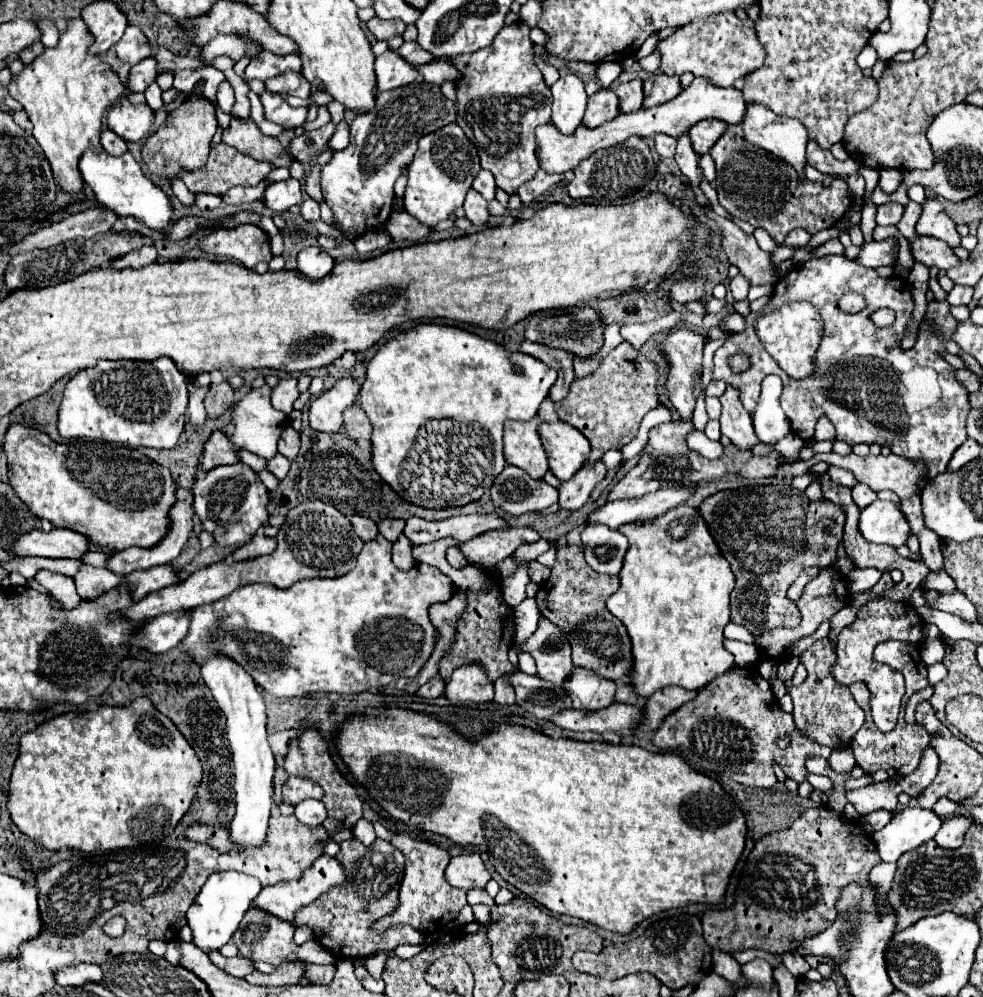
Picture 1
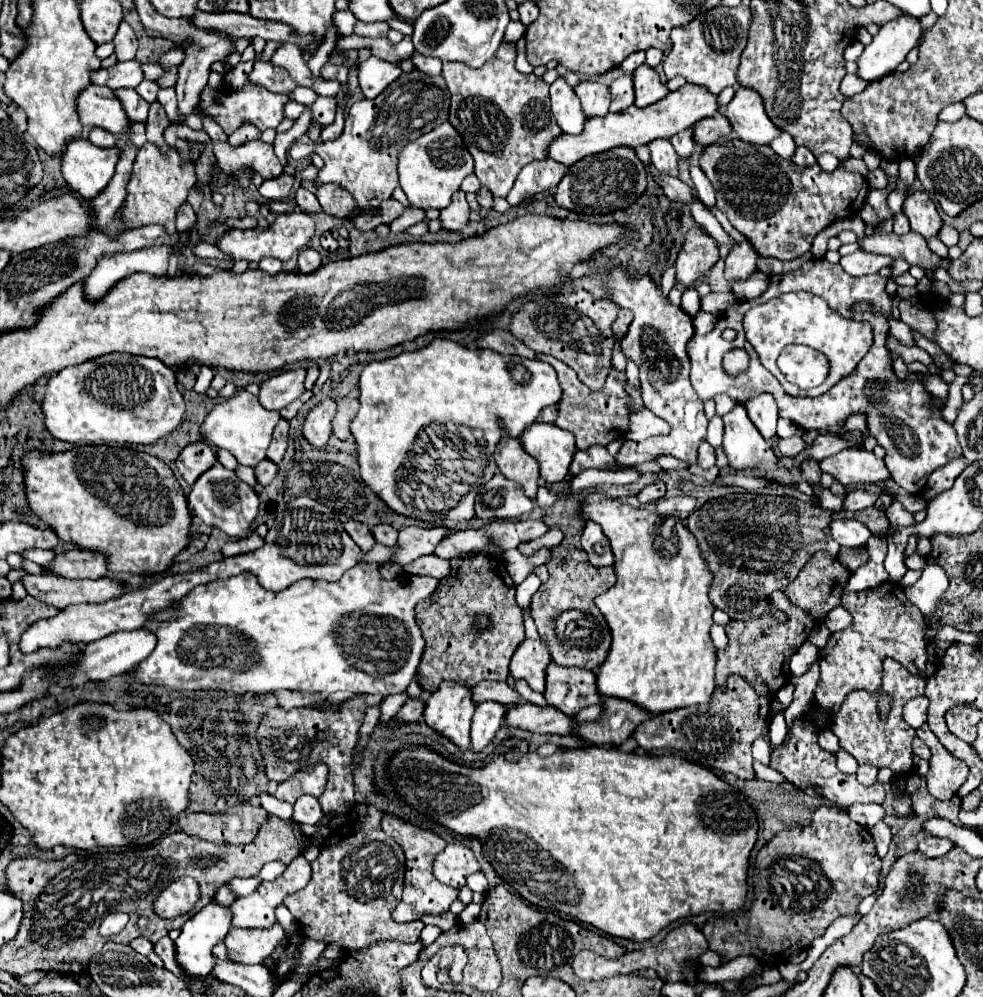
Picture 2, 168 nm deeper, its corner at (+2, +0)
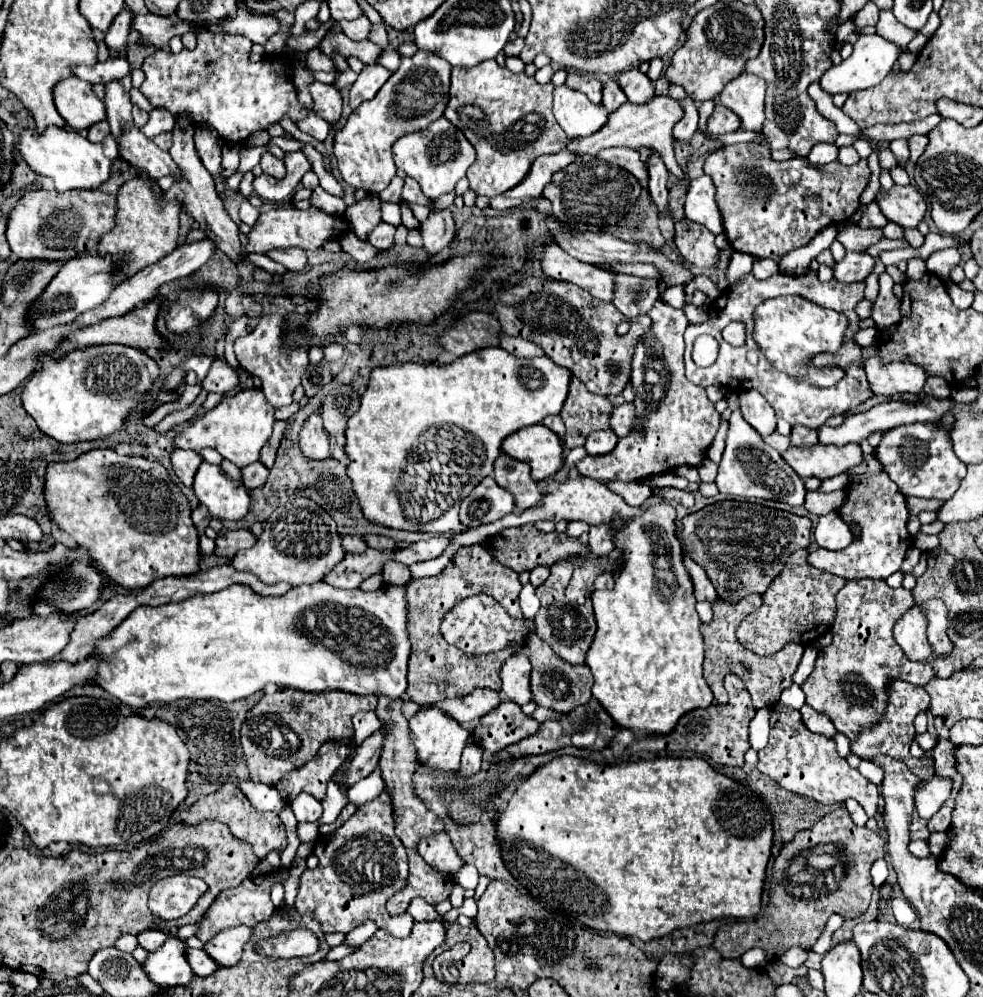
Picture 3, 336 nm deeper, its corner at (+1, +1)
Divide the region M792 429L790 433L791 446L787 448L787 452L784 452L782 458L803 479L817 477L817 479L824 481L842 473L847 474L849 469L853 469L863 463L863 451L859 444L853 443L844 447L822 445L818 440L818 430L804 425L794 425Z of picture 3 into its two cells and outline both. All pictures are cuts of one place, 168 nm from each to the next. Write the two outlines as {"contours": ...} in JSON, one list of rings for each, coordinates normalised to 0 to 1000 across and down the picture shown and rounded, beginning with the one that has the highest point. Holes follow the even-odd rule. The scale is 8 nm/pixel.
{"contours":[[[[808,426],[806,428],[804,443],[806,448],[828,448],[829,445],[833,444],[832,431],[818,426]]],[[[829,445],[828,448],[814,449],[803,447],[796,456],[802,466],[813,478],[831,478],[835,482],[863,474],[878,464],[878,452],[874,445],[863,445],[859,448]]]]}

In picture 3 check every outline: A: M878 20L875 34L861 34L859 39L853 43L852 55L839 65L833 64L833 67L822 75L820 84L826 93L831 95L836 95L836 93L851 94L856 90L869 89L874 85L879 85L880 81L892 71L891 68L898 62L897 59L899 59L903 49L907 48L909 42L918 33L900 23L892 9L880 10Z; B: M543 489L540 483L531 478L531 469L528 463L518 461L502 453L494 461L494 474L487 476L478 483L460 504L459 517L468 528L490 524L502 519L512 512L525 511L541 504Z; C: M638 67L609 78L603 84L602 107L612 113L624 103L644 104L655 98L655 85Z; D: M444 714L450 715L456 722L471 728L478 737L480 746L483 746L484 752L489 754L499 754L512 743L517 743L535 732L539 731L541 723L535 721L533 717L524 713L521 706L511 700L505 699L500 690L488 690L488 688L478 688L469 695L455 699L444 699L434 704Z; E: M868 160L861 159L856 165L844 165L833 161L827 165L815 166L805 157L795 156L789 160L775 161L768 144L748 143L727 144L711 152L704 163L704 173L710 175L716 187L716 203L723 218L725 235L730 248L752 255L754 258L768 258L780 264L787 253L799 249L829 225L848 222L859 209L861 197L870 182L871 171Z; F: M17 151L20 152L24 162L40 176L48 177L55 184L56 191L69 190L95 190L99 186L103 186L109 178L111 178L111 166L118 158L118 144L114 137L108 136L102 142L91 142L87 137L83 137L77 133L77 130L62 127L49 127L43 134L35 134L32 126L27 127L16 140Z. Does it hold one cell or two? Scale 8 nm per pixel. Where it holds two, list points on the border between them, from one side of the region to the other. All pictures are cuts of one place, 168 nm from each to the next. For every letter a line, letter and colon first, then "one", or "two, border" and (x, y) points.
A: two, border (876, 33), (880, 33), (885, 38), (905, 48)
B: two, border (491, 476), (514, 497), (515, 510)
C: two, border (615, 77), (615, 81), (628, 101)
D: two, border (505, 699), (485, 714), (472, 727)
E: one
F: one

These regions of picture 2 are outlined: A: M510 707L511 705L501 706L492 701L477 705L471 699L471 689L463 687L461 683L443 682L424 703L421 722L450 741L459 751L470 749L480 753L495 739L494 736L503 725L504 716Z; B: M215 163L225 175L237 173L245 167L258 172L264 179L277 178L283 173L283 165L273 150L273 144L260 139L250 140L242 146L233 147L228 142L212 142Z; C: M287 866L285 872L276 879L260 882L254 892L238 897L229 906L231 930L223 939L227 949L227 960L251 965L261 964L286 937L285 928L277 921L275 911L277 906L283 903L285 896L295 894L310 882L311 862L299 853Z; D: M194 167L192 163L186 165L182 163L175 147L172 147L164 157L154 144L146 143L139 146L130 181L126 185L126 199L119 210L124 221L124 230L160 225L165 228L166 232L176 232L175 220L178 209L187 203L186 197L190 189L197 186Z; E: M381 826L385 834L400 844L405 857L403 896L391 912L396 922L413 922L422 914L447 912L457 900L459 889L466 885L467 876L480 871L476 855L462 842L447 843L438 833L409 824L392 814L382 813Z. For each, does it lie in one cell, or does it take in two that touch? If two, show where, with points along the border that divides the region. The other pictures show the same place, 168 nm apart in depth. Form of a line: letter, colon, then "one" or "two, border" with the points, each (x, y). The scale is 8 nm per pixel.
A: two, border (476, 704), (470, 720), (469, 748)
B: one
C: two, border (276, 920), (269, 928), (231, 929)
D: one
E: two, border (446, 842), (433, 858), (432, 872), (443, 883), (458, 889)

